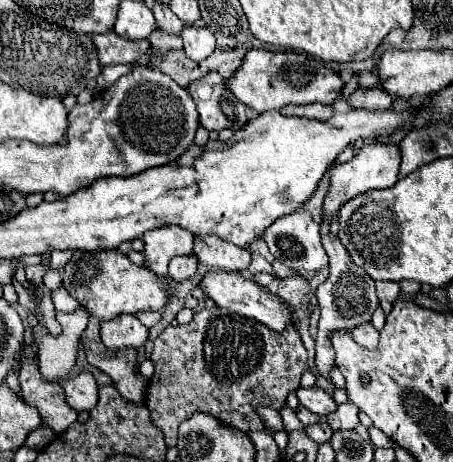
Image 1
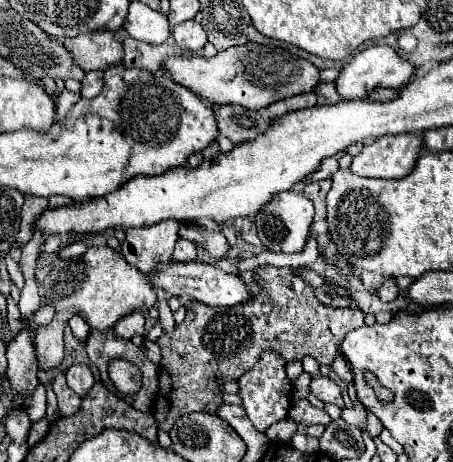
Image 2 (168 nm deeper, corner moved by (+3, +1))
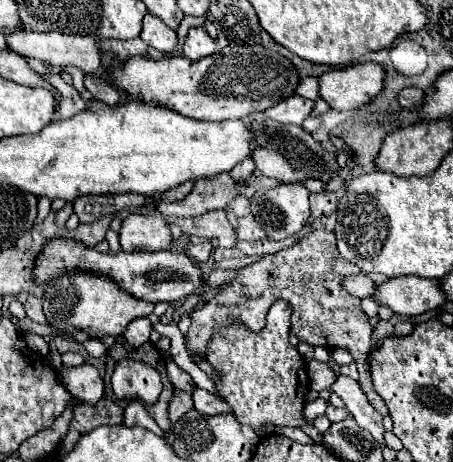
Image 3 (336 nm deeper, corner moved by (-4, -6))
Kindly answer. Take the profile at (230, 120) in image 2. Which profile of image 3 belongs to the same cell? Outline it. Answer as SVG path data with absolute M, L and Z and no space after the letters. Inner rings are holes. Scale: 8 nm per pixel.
M262 120L248 122L248 130L254 136L256 148L252 150L252 160L256 162L256 168L270 178L278 178L282 182L304 182L308 178L320 178L328 180L338 174L338 162L336 156L326 152L308 132L304 132L300 126L280 126L276 134L272 132L272 140L268 136L268 126Z

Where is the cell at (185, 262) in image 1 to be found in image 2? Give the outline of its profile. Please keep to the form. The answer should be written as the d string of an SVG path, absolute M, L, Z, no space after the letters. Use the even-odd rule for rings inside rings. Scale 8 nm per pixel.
M179 239L175 243L175 251L173 251L173 259L177 261L195 261L197 259L197 249L191 241L187 239Z

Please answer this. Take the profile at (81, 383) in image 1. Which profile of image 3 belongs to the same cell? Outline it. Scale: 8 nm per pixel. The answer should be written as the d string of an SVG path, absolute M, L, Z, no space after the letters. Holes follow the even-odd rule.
M82 364L76 368L62 368L60 378L66 384L68 392L80 402L96 404L104 394L104 382L92 364Z

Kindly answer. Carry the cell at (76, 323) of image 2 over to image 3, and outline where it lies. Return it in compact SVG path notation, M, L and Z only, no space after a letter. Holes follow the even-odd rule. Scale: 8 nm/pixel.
M96 338L86 340L82 346L84 346L86 352L88 352L90 356L94 356L94 358L104 358L104 356L106 356L106 346L104 346L100 340L96 340Z

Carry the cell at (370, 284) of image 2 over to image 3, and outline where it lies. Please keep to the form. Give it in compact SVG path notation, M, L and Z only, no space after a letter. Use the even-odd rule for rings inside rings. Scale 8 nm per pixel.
M356 274L356 276L350 276L346 282L342 282L346 286L346 290L350 290L354 296L358 298L370 298L372 296L372 278L368 278L366 274Z

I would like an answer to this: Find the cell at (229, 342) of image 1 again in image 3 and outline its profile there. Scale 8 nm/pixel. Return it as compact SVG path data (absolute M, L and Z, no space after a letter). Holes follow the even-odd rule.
M314 230L308 238L300 240L298 244L270 254L256 264L250 264L240 270L240 274L226 284L214 300L206 302L202 308L194 310L192 326L186 340L188 356L204 356L208 350L208 340L216 334L216 330L226 328L228 324L242 322L250 332L262 332L266 324L268 308L276 300L286 300L292 304L292 334L310 344L312 348L324 346L326 350L344 348L352 354L354 360L362 360L370 354L372 348L372 326L368 316L360 308L360 298L352 296L344 286L342 280L346 276L358 274L360 268L338 254L336 236L330 230Z

